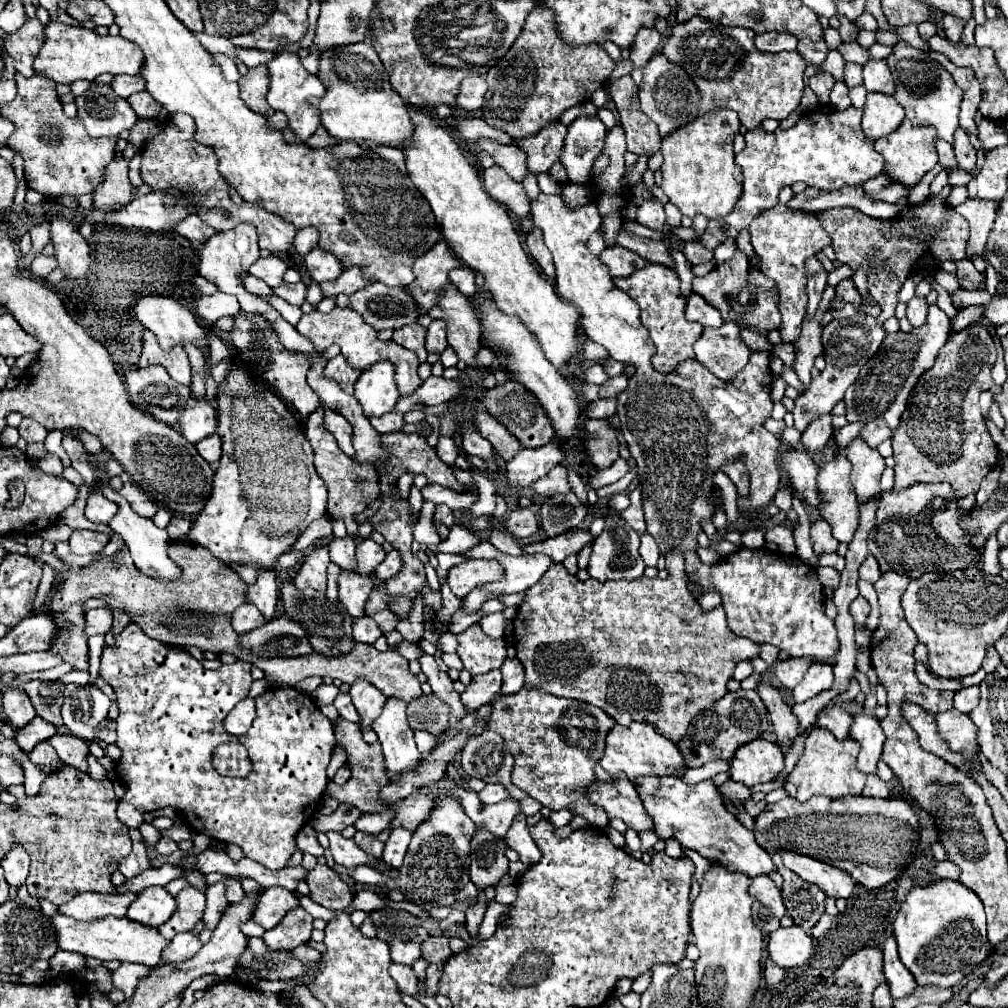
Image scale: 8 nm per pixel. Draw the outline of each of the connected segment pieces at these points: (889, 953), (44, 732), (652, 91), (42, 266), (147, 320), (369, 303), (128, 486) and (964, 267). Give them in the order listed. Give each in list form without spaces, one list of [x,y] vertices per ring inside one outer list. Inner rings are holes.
[[[888,937],[884,943],[884,973],[886,973],[886,981],[890,985],[892,999],[902,999],[908,993],[912,993],[912,989],[916,987],[912,973],[902,965],[902,961],[898,957],[894,937]]]
[[[34,717],[32,723],[28,723],[24,729],[20,729],[20,731],[16,733],[16,743],[18,743],[24,751],[32,751],[40,741],[50,739],[50,737],[56,735],[56,733],[58,733],[58,729],[56,729],[52,723],[40,719],[40,717]]]
[[[662,53],[654,55],[648,65],[642,69],[642,87],[640,87],[640,109],[658,125],[660,137],[666,137],[668,133],[688,125],[698,117],[698,103],[700,103],[700,93],[684,71],[684,83],[682,83],[682,69],[678,65],[672,65]]]
[[[38,255],[32,265],[30,265],[30,273],[36,277],[46,277],[50,271],[54,271],[56,265],[56,257],[46,257],[46,255]]]
[[[142,295],[134,303],[136,319],[148,327],[160,347],[170,351],[174,345],[180,345],[184,339],[198,345],[204,339],[204,331],[196,321],[196,315],[184,309],[176,299],[164,295]]]
[[[378,281],[368,283],[364,289],[352,295],[338,295],[336,305],[354,309],[378,331],[400,329],[416,323],[420,317],[420,309],[406,289],[388,287]]]
[[[124,483],[124,487],[122,487],[118,493],[130,503],[130,507],[132,507],[138,515],[148,517],[148,519],[152,519],[152,517],[156,515],[158,505],[152,503],[152,501],[146,497],[146,493],[144,493],[136,483]]]
[[[964,259],[964,261],[958,261],[958,283],[960,283],[960,289],[966,289],[966,291],[978,291],[980,289],[980,283],[986,279],[984,273],[978,273],[976,267]]]

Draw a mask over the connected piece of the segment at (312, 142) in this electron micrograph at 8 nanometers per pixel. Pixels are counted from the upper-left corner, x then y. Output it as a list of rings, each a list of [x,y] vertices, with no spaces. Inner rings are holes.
[[[320,125],[318,129],[316,129],[316,133],[308,139],[308,147],[332,147],[332,145],[336,145],[338,143],[338,139],[334,139],[332,135],[328,135],[326,133],[326,129]]]

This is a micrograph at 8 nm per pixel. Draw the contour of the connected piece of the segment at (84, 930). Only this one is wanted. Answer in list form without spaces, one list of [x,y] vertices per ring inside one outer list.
[[[54,915],[52,923],[58,933],[58,947],[66,951],[76,951],[86,957],[96,957],[100,961],[128,961],[128,963],[142,963],[146,967],[156,967],[162,963],[162,951],[170,945],[158,929],[144,927],[130,919],[118,917],[104,917],[100,921],[76,921],[66,915]]]

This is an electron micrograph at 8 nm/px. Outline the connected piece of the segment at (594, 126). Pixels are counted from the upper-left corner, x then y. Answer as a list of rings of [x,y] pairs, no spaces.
[[[580,117],[568,127],[564,153],[560,153],[560,163],[566,167],[572,183],[588,183],[592,165],[602,153],[604,137],[606,127],[598,117]]]

